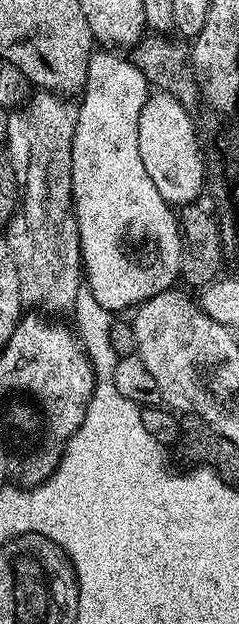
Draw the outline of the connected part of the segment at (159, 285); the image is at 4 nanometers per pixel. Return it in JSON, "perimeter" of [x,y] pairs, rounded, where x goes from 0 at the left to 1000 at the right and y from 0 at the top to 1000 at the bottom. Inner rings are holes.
{"perimeter":[[[485,82],[389,83],[368,96],[368,130],[318,176],[301,231],[301,337],[318,340],[326,357],[347,449],[377,466],[393,466],[393,479],[473,498],[548,497],[665,468],[724,462],[753,441],[762,389],[736,341],[724,330],[661,313],[644,287],[611,280],[594,242],[577,242],[577,191],[623,154],[619,128],[531,90]]]}

